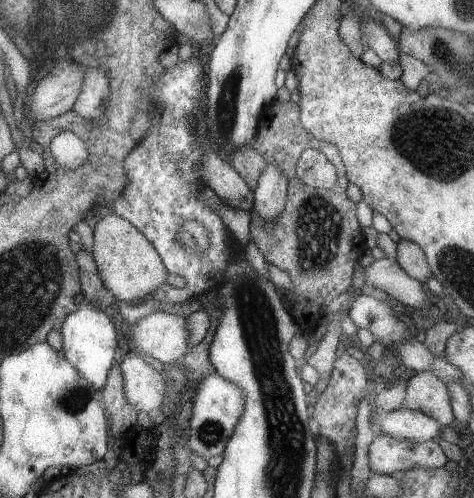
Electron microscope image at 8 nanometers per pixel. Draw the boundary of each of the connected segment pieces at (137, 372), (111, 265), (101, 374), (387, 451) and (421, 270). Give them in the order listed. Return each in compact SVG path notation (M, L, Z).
M131 353L121 364L126 377L125 391L137 414L140 410L148 413L154 408L160 409L168 388L164 376L142 358L140 354Z
M115 214L104 217L93 226L95 229L93 255L106 286L118 300L126 303L136 302L166 282L168 271L162 256L134 222Z
M84 303L67 318L62 328L64 355L101 393L107 387L118 356L118 330L114 326L114 320L108 314L104 314L103 310L97 305Z
M376 434L369 446L372 474L392 475L412 470L416 465L437 469L448 462L438 440L397 441L390 435Z
M400 239L397 244L395 259L398 264L416 280L426 285L427 278L432 276L425 252L418 243L411 240Z

